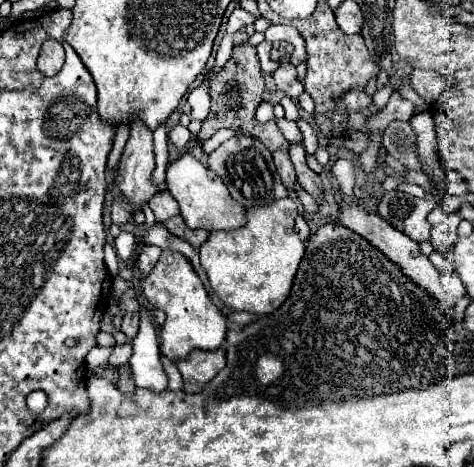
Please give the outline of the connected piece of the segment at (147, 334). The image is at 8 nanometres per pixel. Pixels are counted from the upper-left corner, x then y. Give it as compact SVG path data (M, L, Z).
M140 304L140 330L132 344L132 356L128 360L128 370L138 388L150 388L154 392L166 390L166 374L160 364L158 332L154 326L152 310Z

